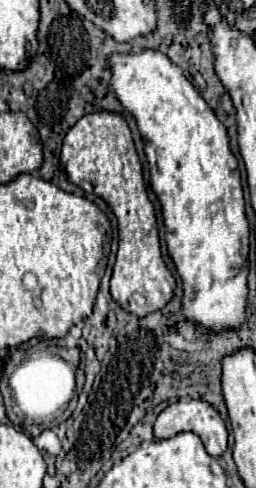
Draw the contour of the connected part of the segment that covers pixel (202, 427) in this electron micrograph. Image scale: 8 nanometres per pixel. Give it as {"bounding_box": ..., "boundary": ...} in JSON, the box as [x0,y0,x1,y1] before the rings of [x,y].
{"bounding_box":[154,401,228,457],"boundary":[[[178,401],[168,405],[154,423],[156,439],[170,439],[182,431],[200,435],[212,457],[220,457],[228,447],[226,425],[218,411],[206,401]]]}

